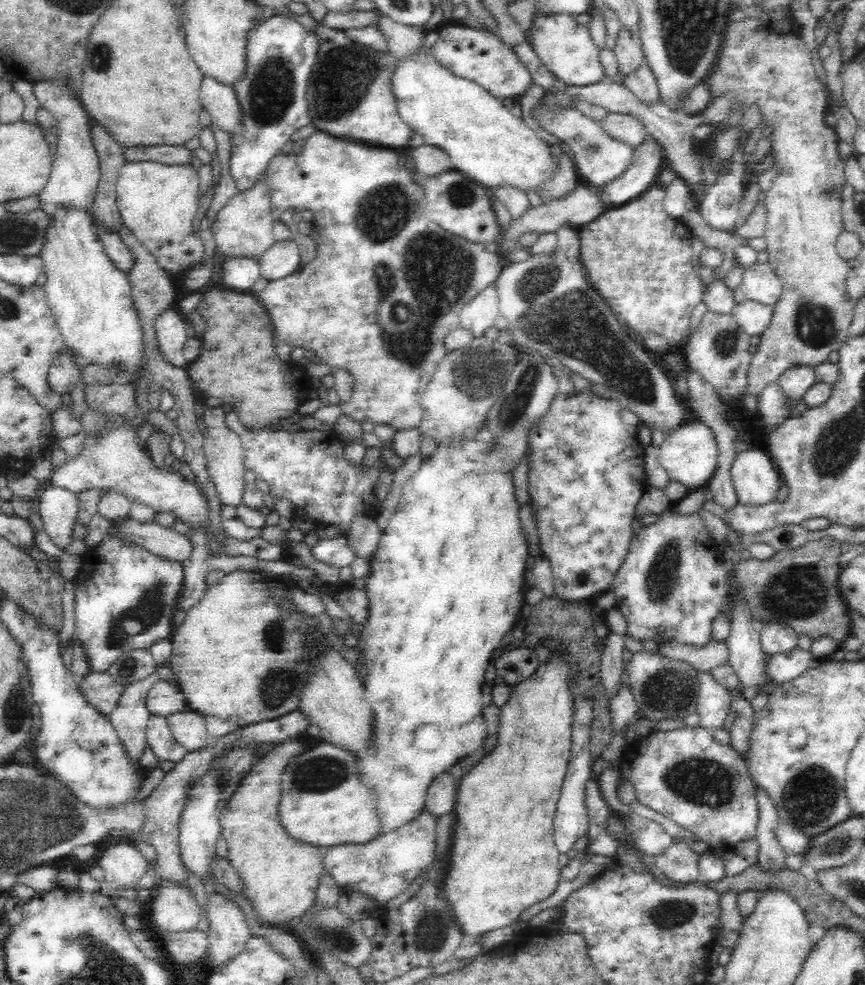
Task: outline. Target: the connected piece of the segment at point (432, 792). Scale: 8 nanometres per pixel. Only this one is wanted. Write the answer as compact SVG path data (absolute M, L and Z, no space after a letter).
M449 772L436 776L426 792L425 809L435 817L453 812L456 800L455 778Z

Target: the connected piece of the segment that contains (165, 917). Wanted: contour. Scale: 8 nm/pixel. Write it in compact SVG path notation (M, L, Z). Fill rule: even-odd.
M161 879L150 898L152 922L158 933L196 929L201 910L196 895L185 884Z

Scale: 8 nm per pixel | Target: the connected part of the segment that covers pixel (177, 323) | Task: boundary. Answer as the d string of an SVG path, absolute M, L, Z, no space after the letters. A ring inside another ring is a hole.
M176 303L170 304L155 320L155 337L159 351L178 369L188 366L183 355L183 346L188 338L187 324L188 319L179 311Z

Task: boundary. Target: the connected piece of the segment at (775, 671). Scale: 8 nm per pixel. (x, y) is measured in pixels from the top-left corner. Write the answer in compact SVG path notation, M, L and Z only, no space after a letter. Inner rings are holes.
M800 647L788 652L779 652L777 655L768 655L764 661L764 675L768 677L768 681L774 681L778 685L786 684L802 676L804 671L810 668L813 659L810 651Z

